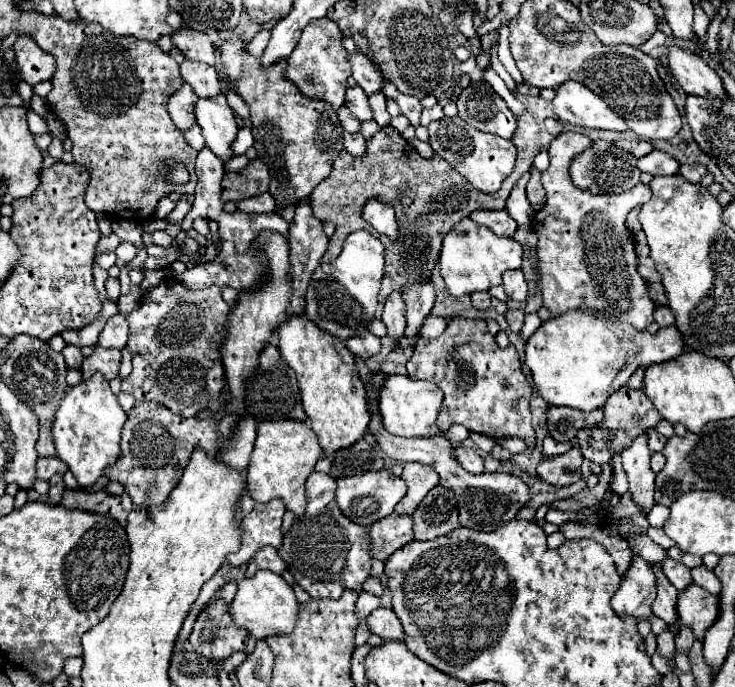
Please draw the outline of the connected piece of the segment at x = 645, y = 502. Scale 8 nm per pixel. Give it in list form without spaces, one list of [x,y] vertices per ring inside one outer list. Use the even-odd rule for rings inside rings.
[[[639,434],[639,438],[635,438],[635,442],[621,452],[623,470],[629,480],[629,492],[645,512],[649,512],[653,506],[655,482],[655,472],[649,468],[649,456],[651,450],[647,448],[647,434]]]

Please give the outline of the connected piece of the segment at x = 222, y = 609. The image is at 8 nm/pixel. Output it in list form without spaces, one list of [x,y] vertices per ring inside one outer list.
[[[211,600],[201,608],[189,642],[207,658],[223,662],[233,652],[243,652],[247,646],[247,630],[239,630],[229,612],[229,602]]]

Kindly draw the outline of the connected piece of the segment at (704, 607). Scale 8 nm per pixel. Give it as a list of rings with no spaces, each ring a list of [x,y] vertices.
[[[691,584],[677,598],[677,622],[667,630],[675,628],[691,628],[697,640],[703,640],[705,630],[717,620],[719,614],[719,598],[709,594],[707,590]]]

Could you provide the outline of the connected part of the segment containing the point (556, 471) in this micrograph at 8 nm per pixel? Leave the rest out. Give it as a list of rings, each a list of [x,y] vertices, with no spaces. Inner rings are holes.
[[[569,450],[559,456],[543,458],[537,466],[537,474],[541,480],[555,484],[555,486],[569,486],[577,480],[581,480],[581,452]]]

